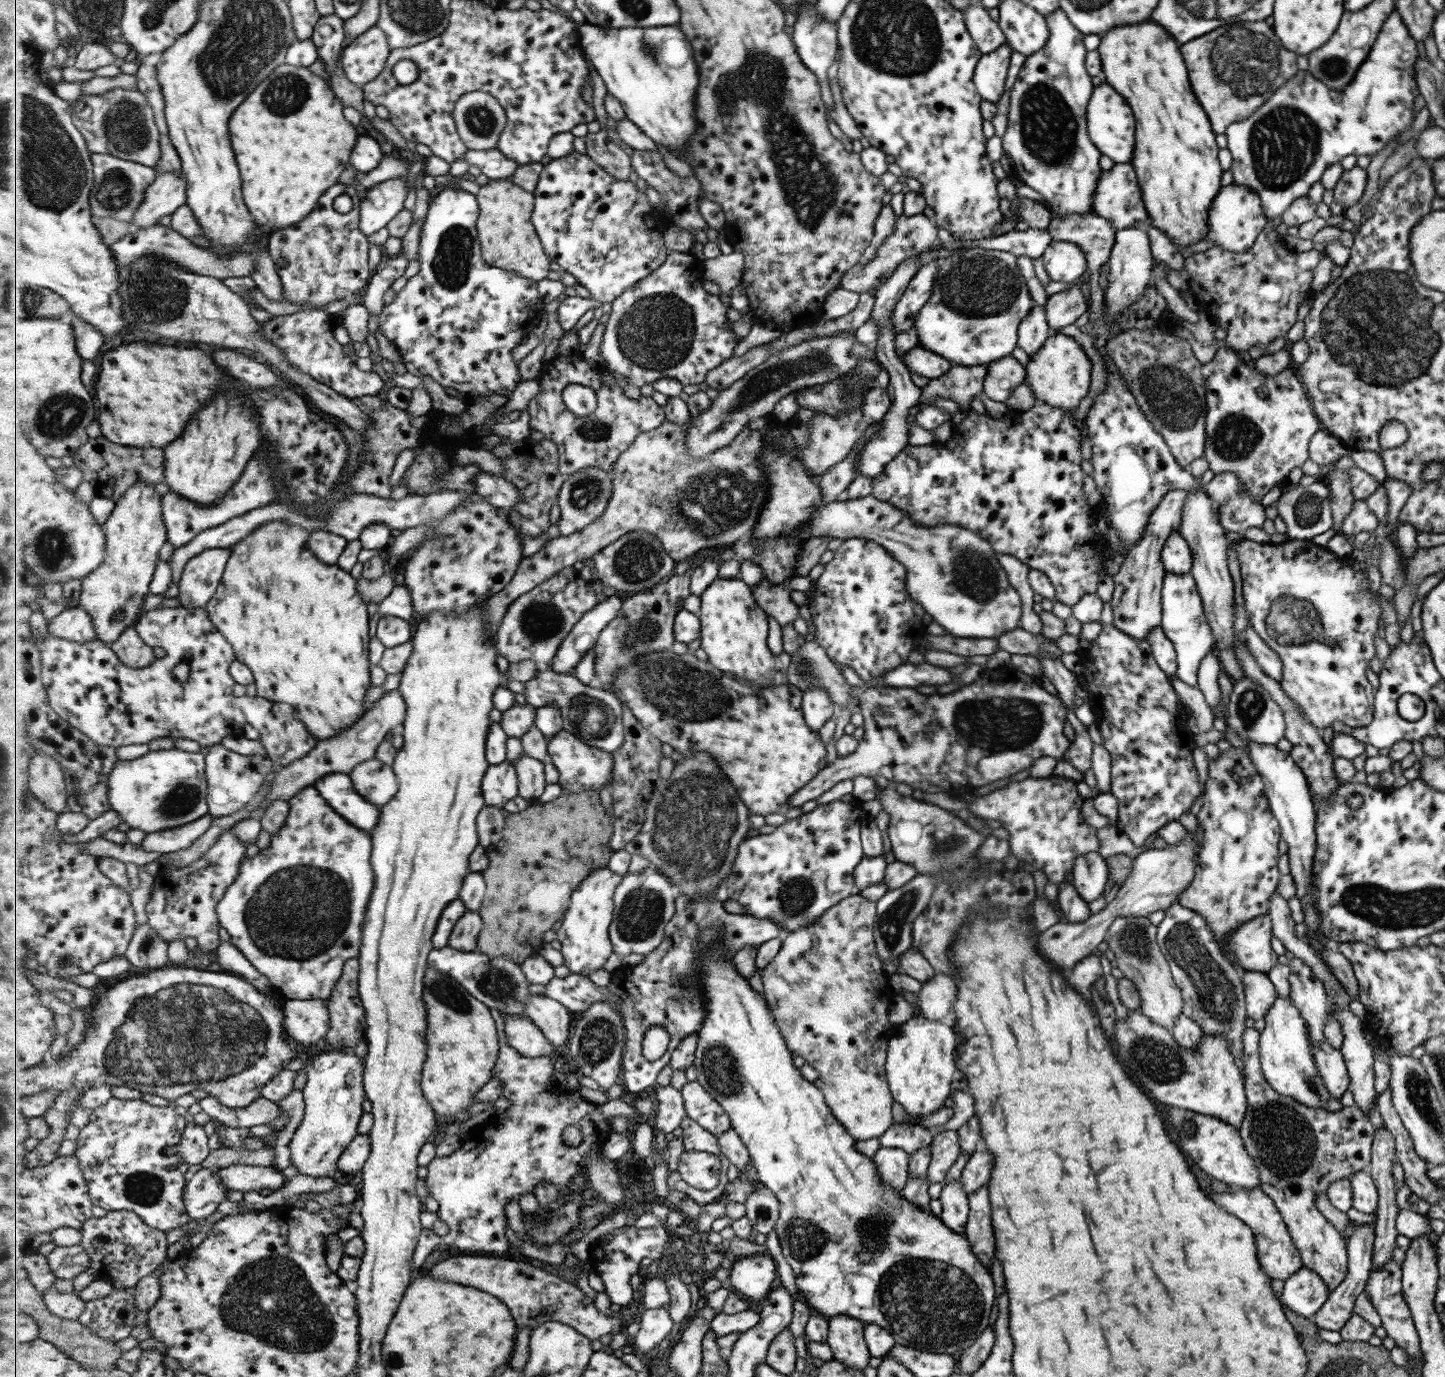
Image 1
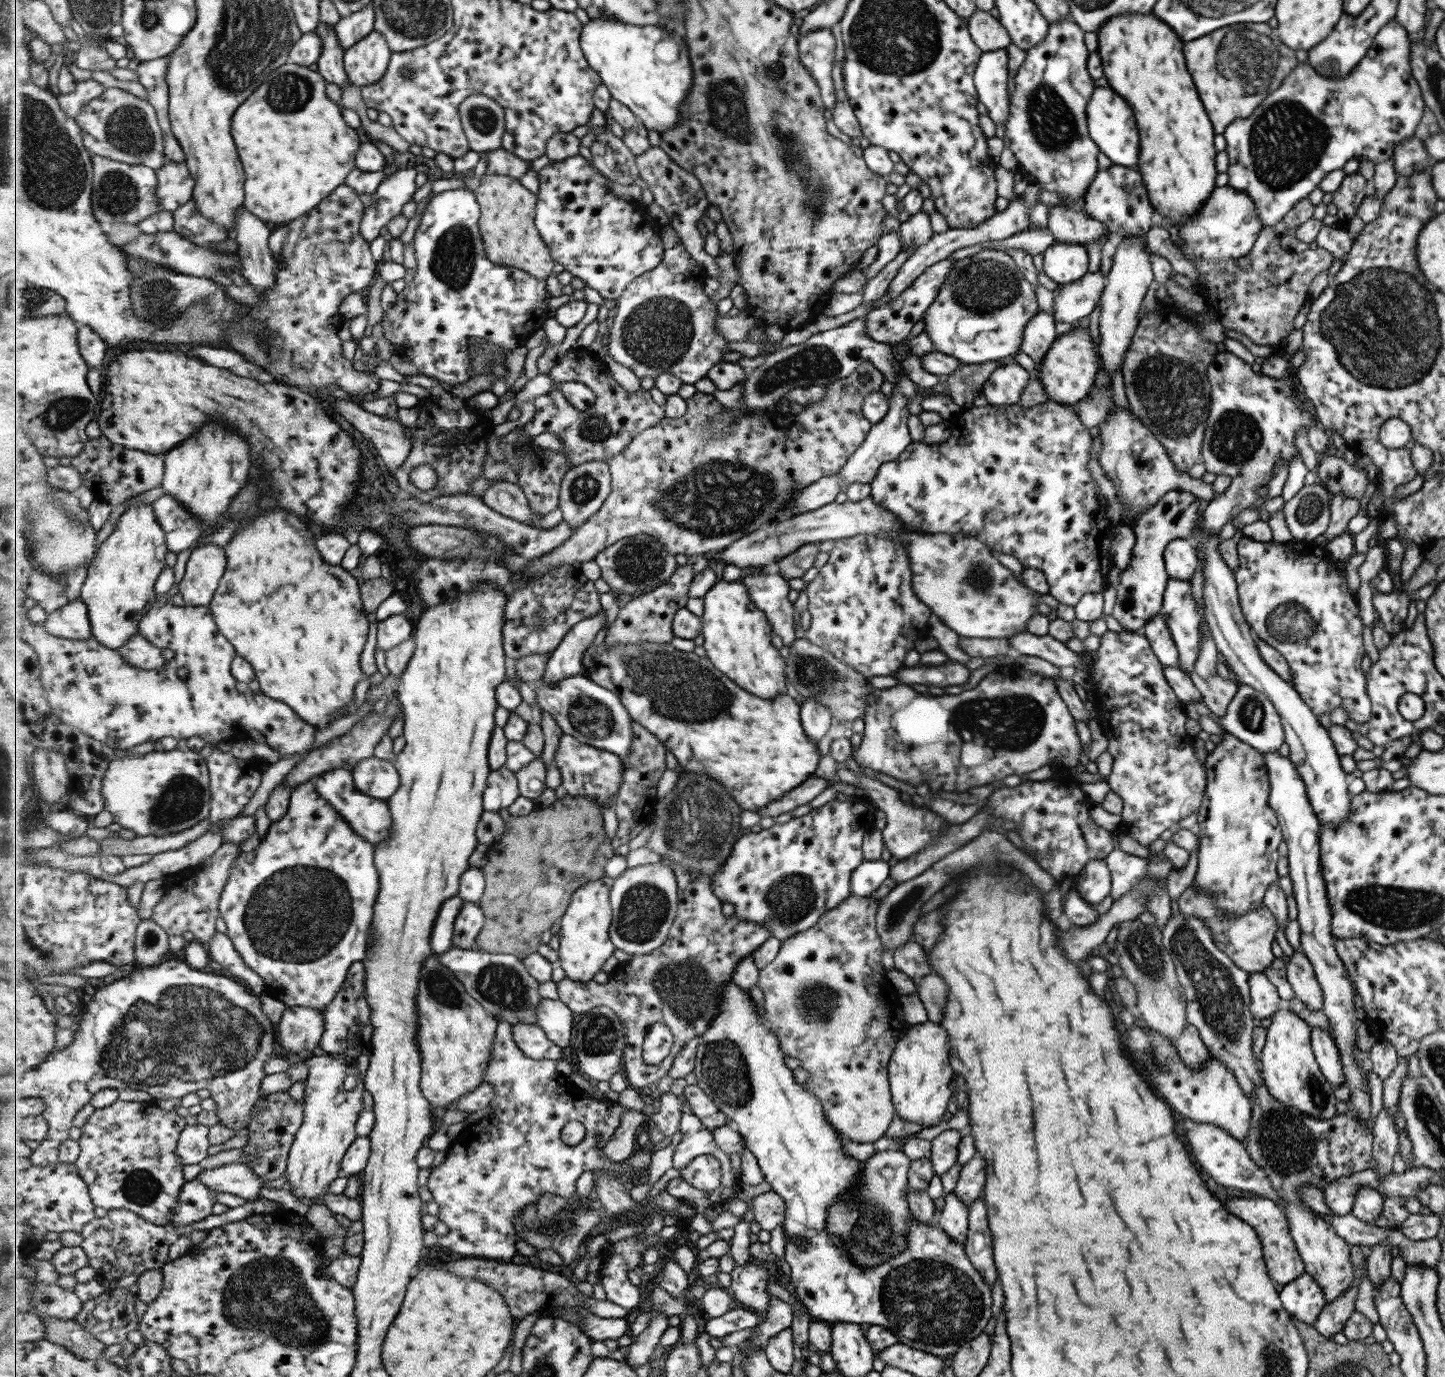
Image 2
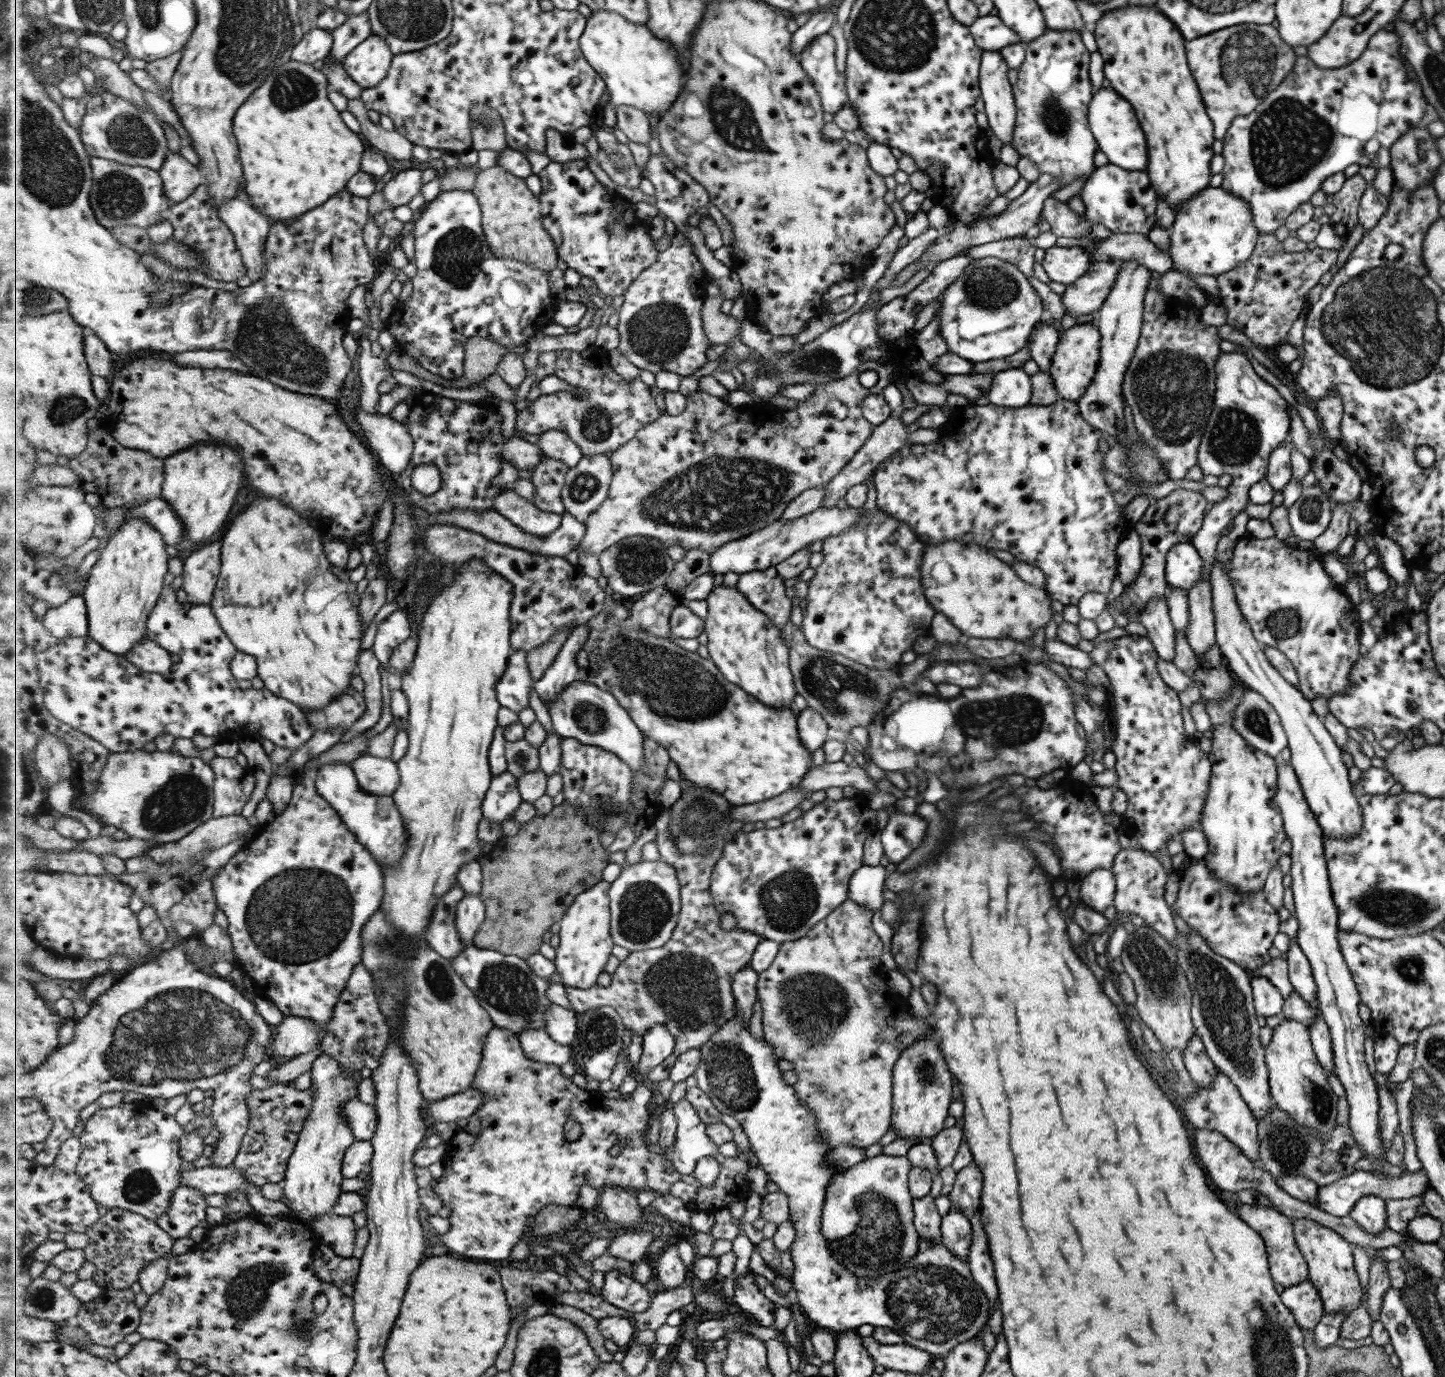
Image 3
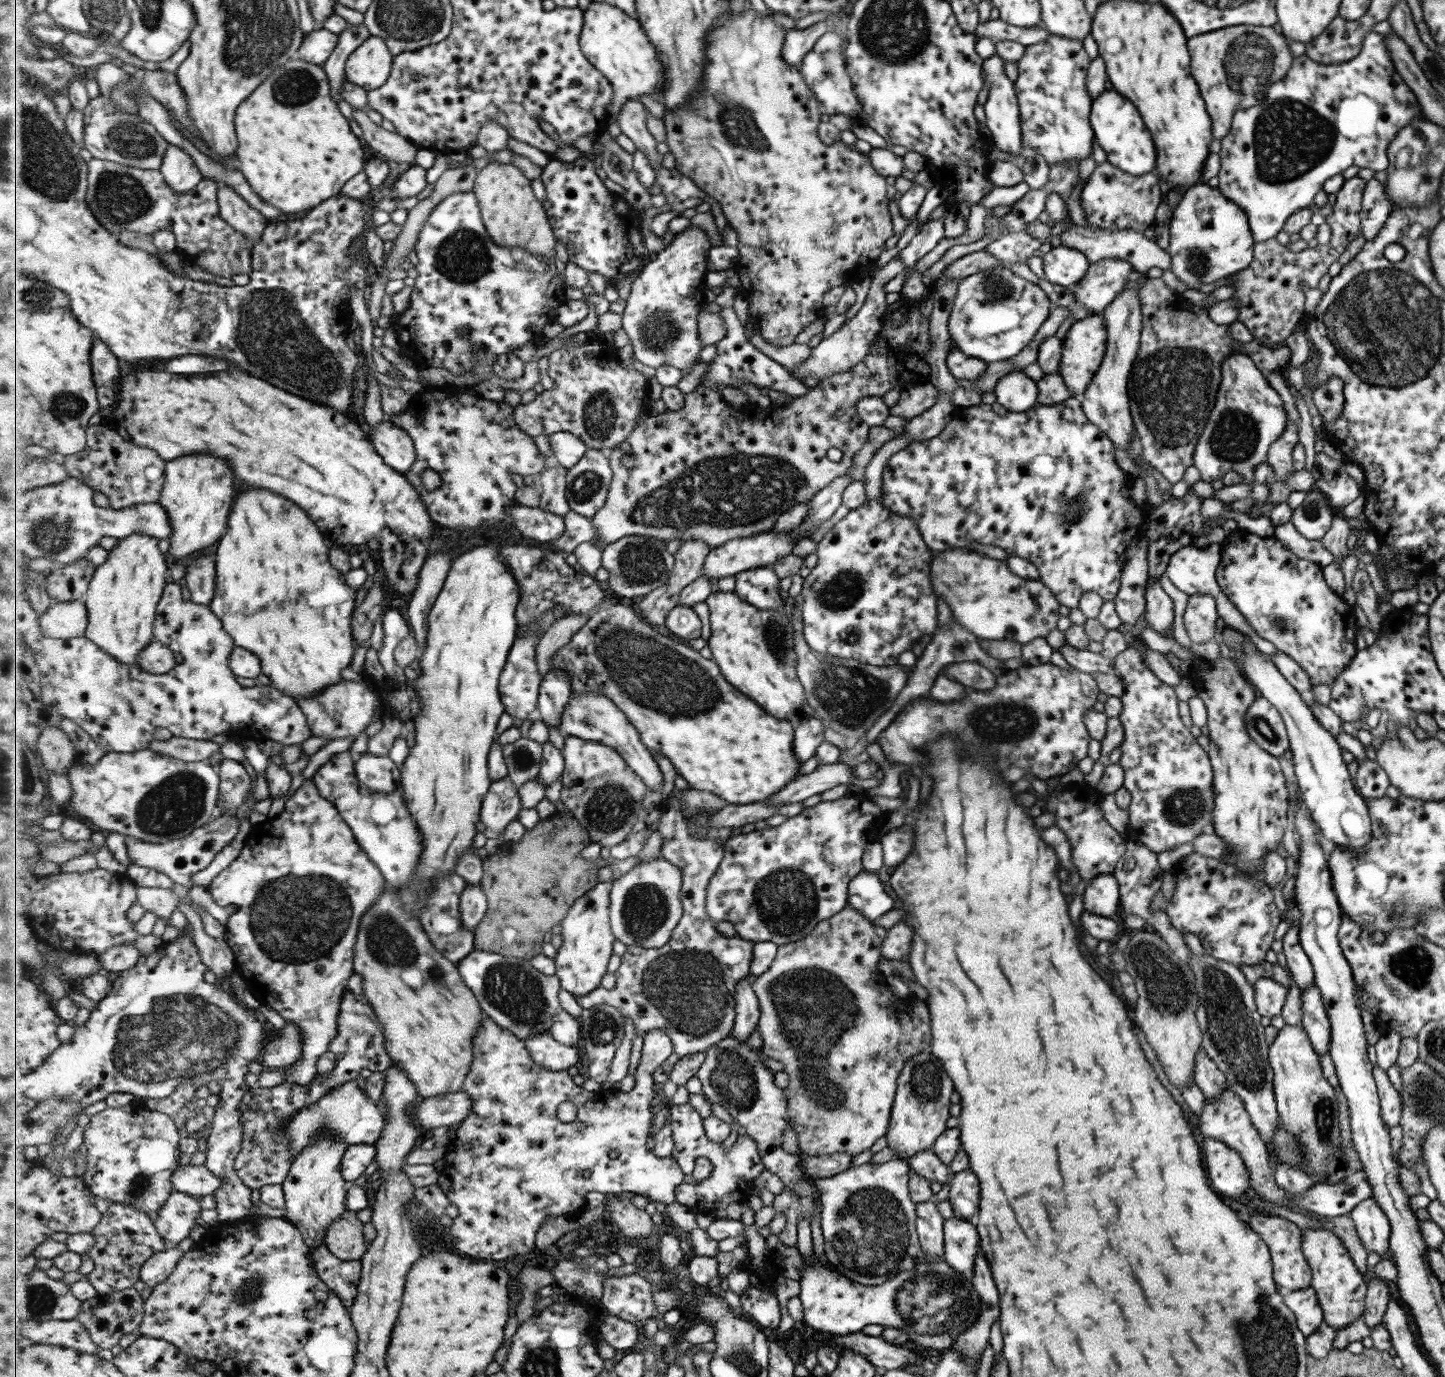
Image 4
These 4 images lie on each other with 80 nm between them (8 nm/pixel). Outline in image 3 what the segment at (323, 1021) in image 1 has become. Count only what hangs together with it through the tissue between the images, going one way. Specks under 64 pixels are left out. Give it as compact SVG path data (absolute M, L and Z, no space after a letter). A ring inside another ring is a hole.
M297 1015L284 1017L276 1032L271 1044L271 1060L276 1063L293 1060L299 1054L315 1050L322 1036L322 1028L317 1021Z

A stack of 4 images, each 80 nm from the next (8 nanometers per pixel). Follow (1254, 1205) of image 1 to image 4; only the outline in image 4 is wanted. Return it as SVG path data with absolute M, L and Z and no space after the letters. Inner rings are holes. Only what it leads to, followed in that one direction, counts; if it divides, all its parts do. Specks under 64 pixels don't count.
M1261 1211L1249 1214L1246 1224L1260 1236L1260 1239L1267 1246L1271 1258L1272 1279L1275 1284L1290 1291L1310 1286L1311 1271L1303 1253L1301 1253L1301 1231L1295 1224Z

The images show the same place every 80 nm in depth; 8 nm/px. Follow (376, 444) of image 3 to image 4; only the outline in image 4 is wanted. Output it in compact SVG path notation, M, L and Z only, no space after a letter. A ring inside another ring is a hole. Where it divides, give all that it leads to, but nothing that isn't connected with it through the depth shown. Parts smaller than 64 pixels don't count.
M385 420L369 430L373 446L391 468L406 473L417 462L414 438L404 428Z

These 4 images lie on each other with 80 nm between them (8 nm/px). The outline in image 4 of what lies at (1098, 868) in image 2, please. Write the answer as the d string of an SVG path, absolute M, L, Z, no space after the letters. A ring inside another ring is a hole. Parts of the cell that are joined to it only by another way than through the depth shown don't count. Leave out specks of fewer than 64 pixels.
M1097 873L1082 889L1082 908L1091 914L1119 918L1119 893L1112 873Z

